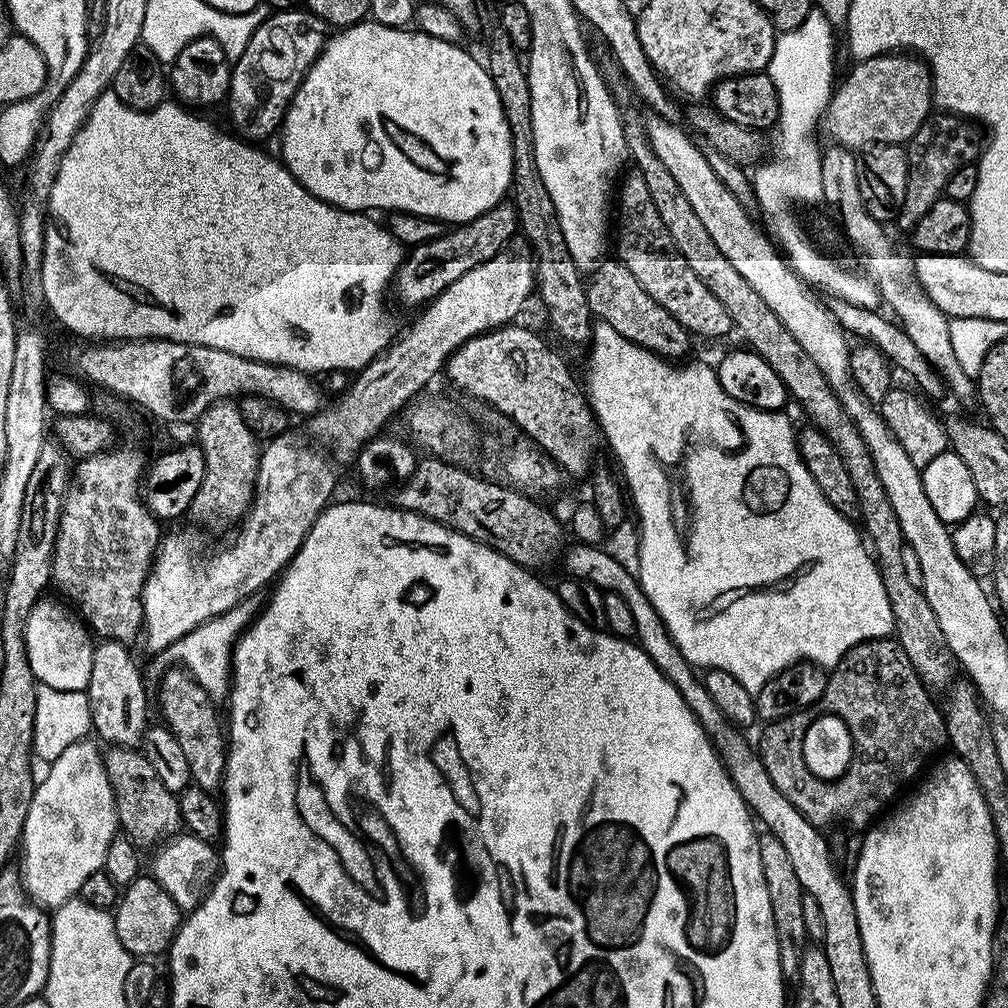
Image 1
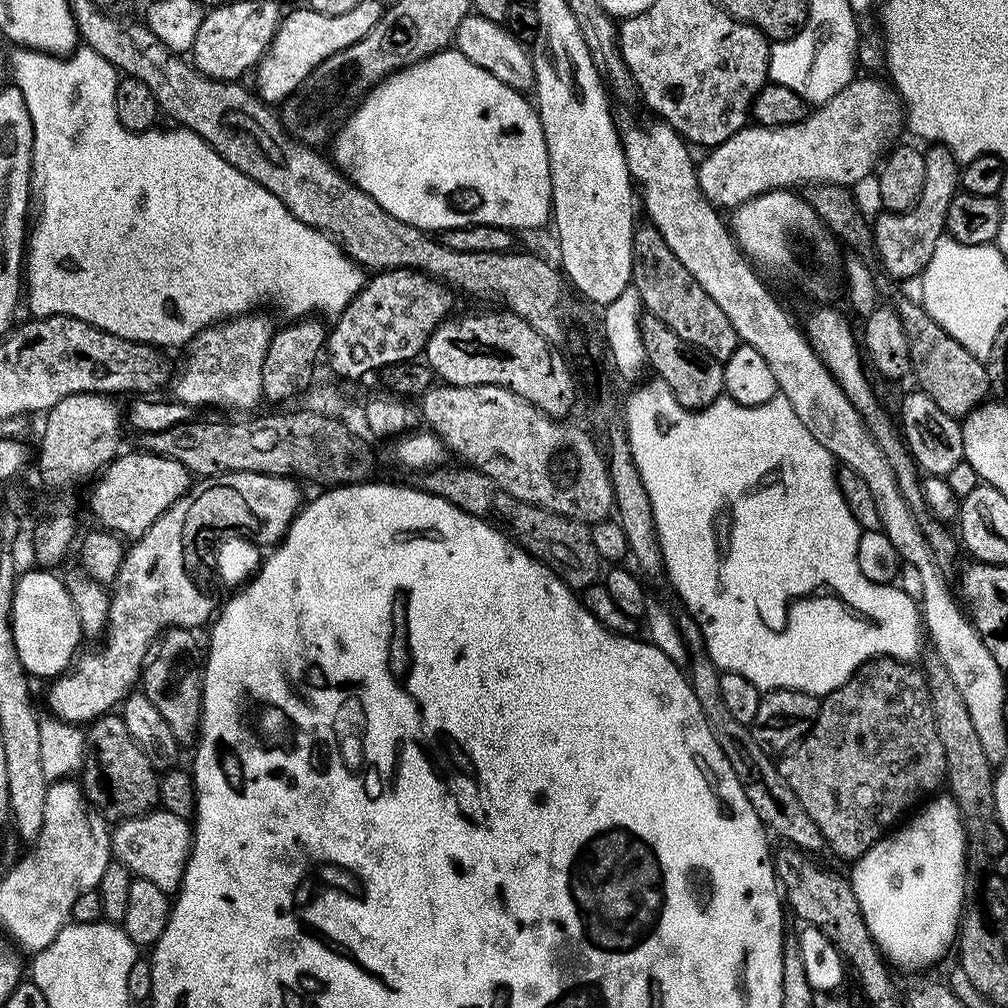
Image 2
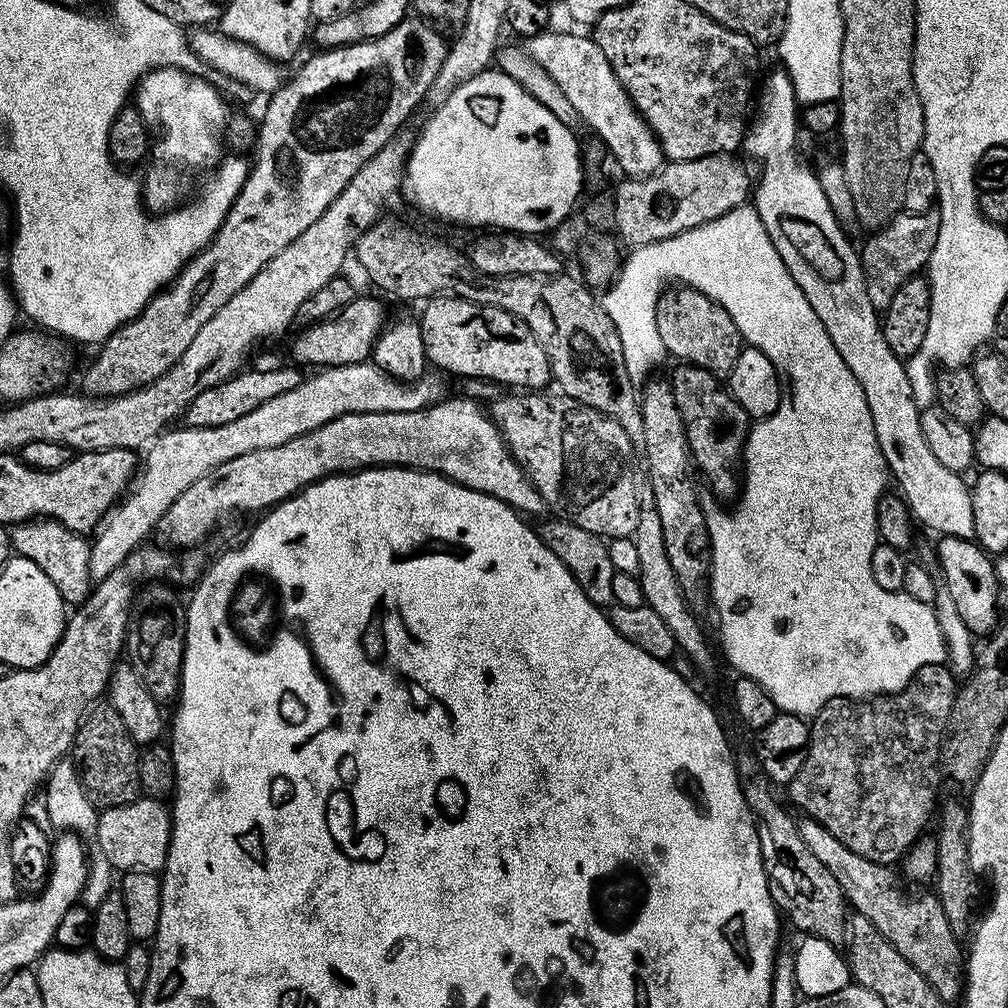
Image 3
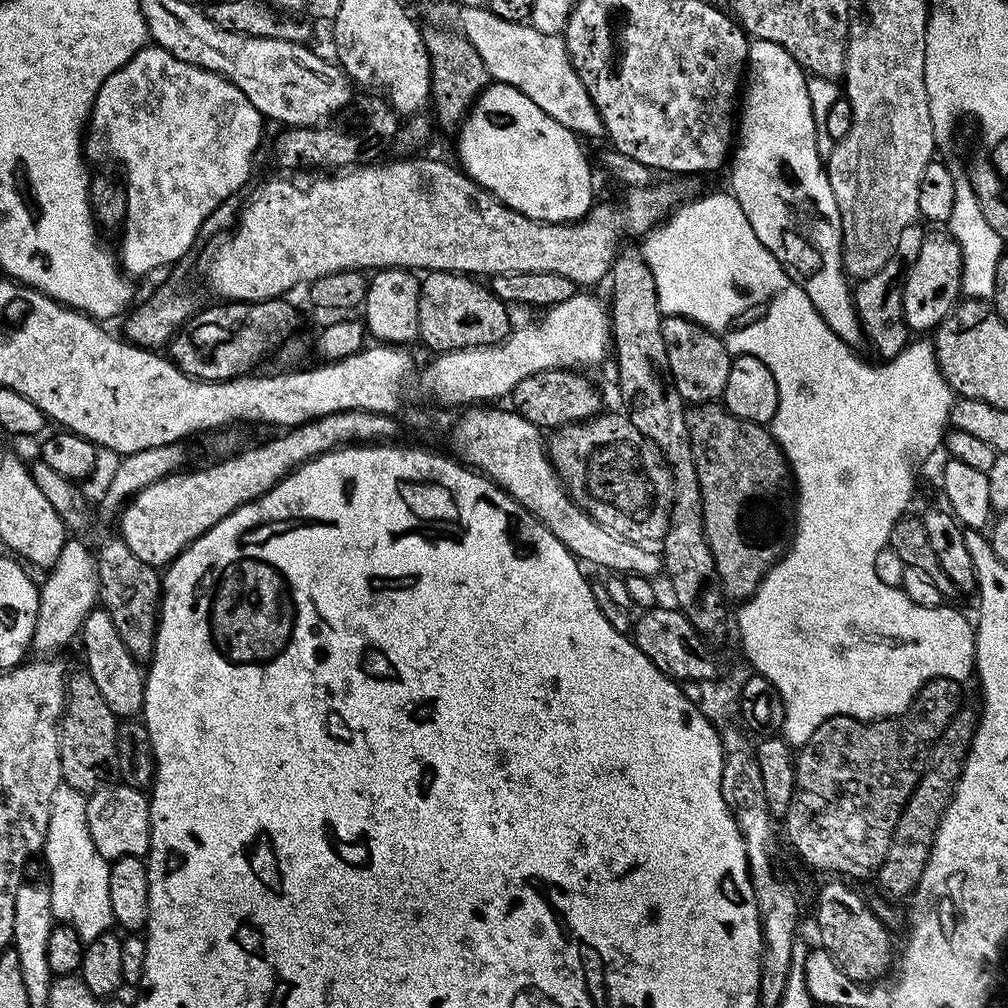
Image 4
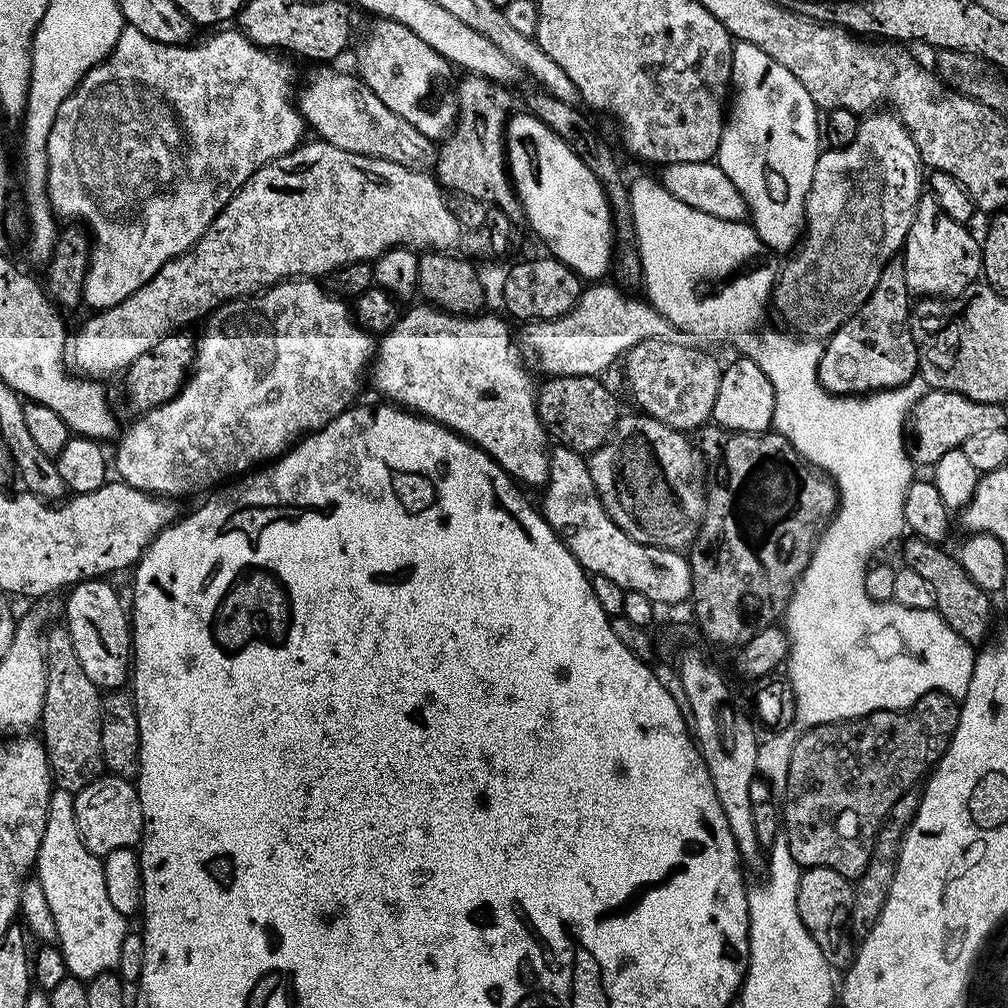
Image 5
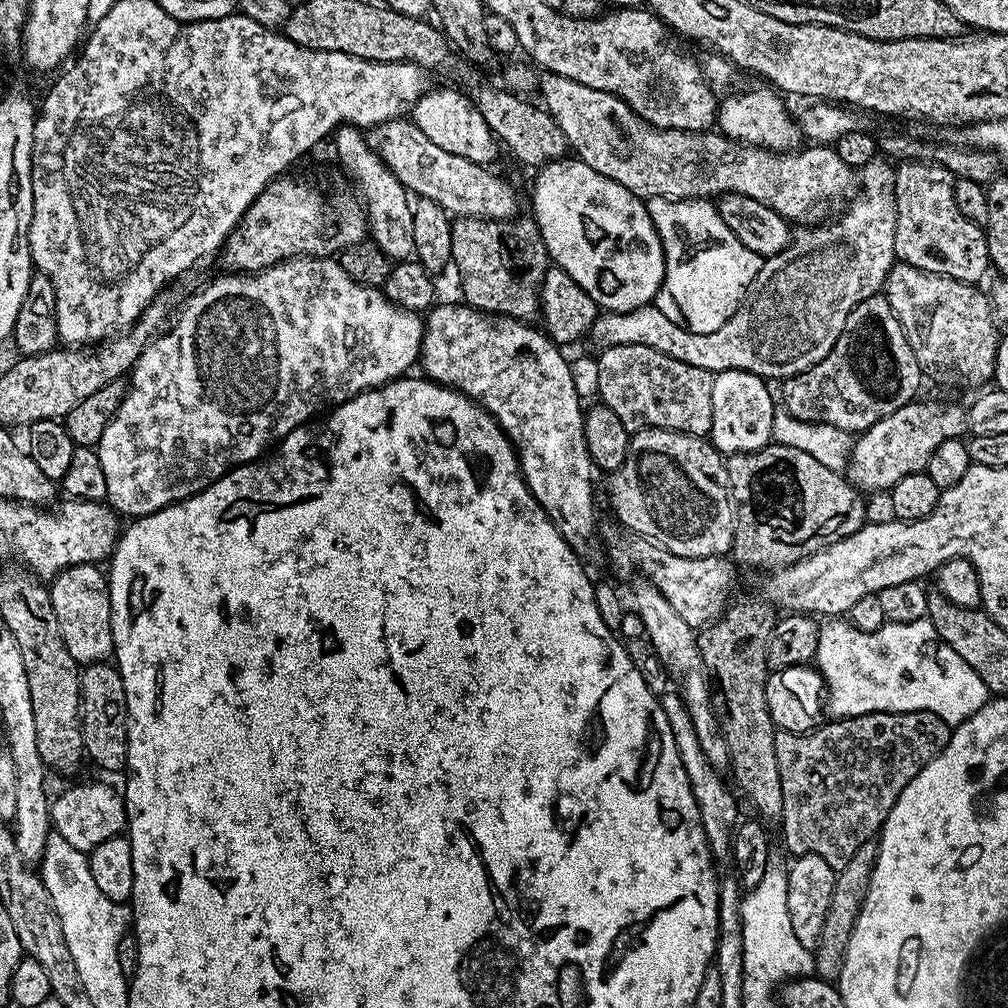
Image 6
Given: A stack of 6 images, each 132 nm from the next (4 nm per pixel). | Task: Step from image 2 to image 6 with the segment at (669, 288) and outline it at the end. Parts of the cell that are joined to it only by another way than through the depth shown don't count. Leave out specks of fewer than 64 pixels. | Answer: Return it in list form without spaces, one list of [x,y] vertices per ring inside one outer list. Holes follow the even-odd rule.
[[[610,344],[596,360],[596,388],[600,391],[599,399],[614,414],[618,414],[622,426],[631,434],[644,428],[665,428],[671,432],[685,432],[687,436],[707,437],[712,430],[712,411],[714,410],[713,373],[698,370],[698,366],[686,366],[670,354],[658,354],[650,346],[641,344]]]

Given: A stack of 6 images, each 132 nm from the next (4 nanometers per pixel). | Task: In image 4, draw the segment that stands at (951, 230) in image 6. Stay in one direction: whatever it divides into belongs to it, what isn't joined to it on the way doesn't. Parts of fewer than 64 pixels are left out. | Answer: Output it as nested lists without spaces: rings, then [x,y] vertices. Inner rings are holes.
[[[929,231],[922,242],[922,254],[914,258],[914,262],[904,273],[902,310],[909,333],[928,334],[935,330],[961,299],[961,286],[962,250],[958,242],[947,231]]]

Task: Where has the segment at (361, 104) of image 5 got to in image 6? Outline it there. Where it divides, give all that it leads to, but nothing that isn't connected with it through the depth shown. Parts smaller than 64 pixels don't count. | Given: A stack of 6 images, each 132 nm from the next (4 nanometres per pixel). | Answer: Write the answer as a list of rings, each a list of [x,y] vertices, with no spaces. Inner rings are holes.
[[[400,117],[390,122],[375,125],[366,136],[369,146],[379,153],[392,173],[398,177],[401,187],[407,188],[413,195],[421,199],[438,202],[448,213],[455,217],[480,216],[490,220],[501,220],[513,217],[516,213],[516,192],[508,180],[495,176],[491,167],[475,164],[468,158],[450,154],[436,145],[411,119]]]

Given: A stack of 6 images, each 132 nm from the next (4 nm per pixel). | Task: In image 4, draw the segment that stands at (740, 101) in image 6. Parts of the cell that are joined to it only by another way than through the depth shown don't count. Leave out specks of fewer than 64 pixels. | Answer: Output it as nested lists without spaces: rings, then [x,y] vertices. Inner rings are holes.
[[[752,40],[748,45],[746,87],[742,92],[742,107],[738,112],[738,143],[730,160],[732,188],[730,195],[742,206],[746,222],[754,226],[758,242],[778,258],[778,262],[790,274],[790,278],[814,302],[814,310],[822,314],[826,326],[842,338],[842,342],[859,346],[865,343],[864,327],[856,313],[854,288],[844,270],[844,239],[840,233],[842,220],[838,214],[838,202],[834,202],[834,190],[830,190],[830,178],[825,161],[816,145],[818,133],[814,114],[810,110],[808,76],[799,62],[778,42]]]

